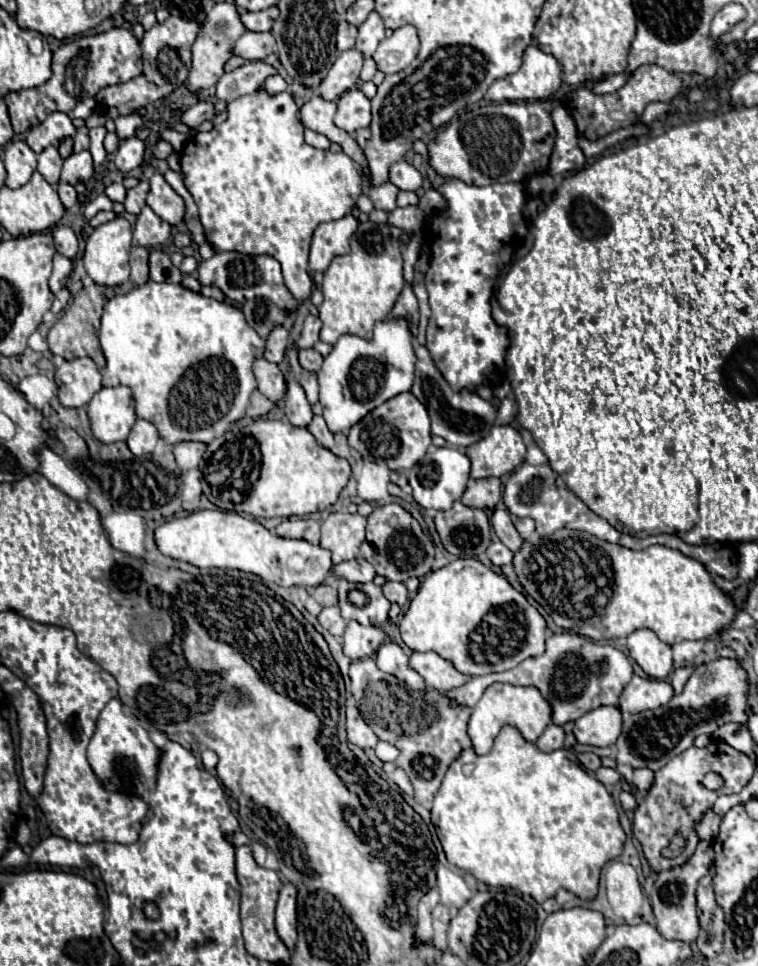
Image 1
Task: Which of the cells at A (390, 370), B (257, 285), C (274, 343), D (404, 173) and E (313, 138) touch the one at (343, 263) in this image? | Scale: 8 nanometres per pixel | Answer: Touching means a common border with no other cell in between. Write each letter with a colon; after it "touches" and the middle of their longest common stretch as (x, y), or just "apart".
A: touches (361, 336)
B: apart
C: apart
D: apart
E: apart

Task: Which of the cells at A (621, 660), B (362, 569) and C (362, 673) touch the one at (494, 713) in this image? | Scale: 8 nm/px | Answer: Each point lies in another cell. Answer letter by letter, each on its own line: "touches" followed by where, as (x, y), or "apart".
A: touches (521, 686)
B: apart
C: touches (466, 728)

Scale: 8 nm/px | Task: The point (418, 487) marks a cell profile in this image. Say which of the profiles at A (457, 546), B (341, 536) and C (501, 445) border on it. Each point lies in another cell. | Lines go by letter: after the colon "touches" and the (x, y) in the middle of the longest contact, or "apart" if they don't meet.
A: touches (447, 507)
B: apart
C: touches (469, 462)

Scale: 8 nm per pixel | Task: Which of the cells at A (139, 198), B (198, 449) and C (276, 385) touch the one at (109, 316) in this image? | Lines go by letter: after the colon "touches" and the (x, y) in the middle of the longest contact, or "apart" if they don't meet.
A: apart
B: touches (192, 440)
C: touches (253, 373)

